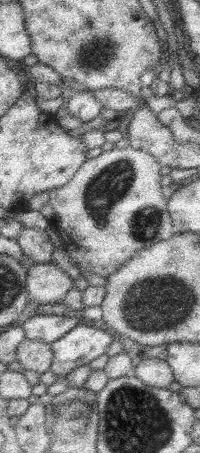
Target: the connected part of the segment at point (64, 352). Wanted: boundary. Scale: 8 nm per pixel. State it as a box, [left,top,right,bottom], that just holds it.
[48,323,115,378]

